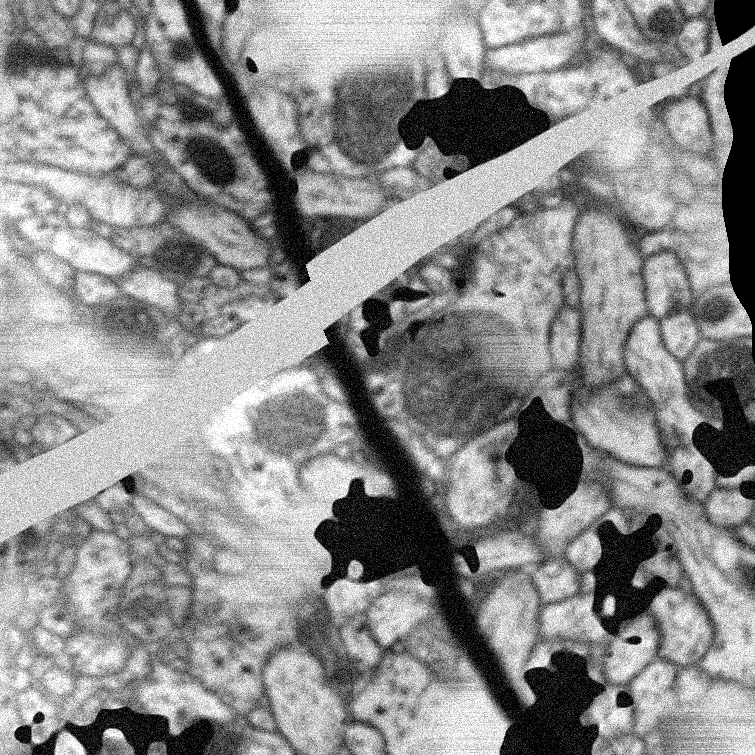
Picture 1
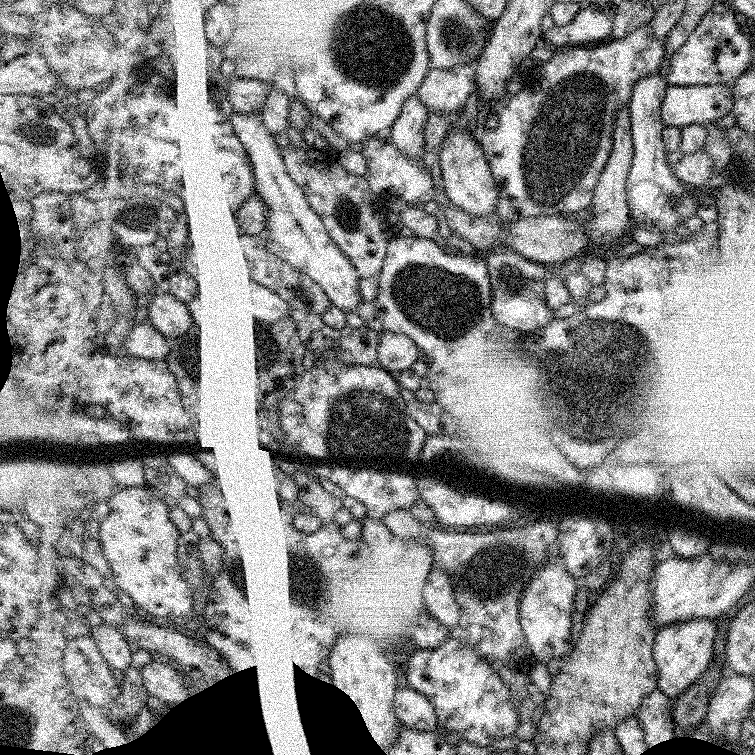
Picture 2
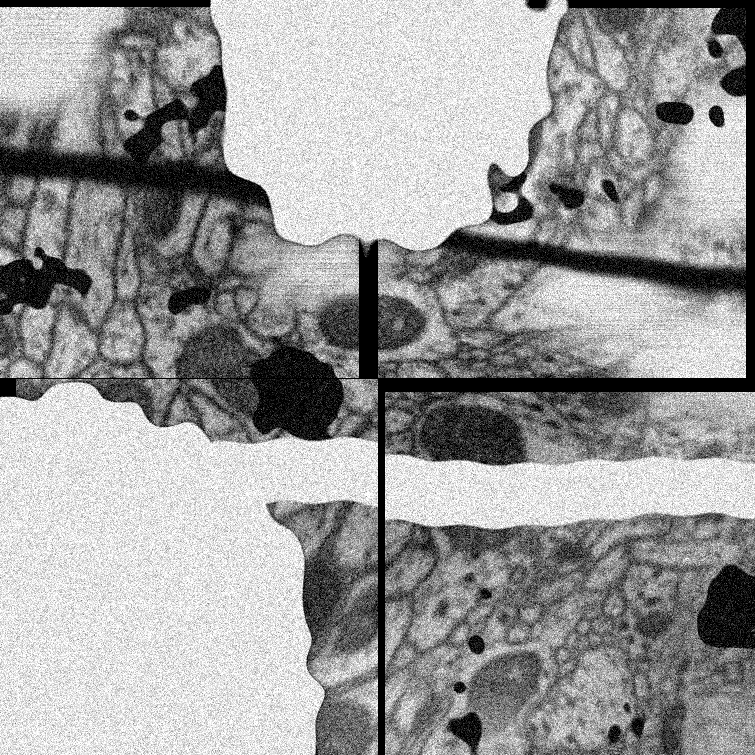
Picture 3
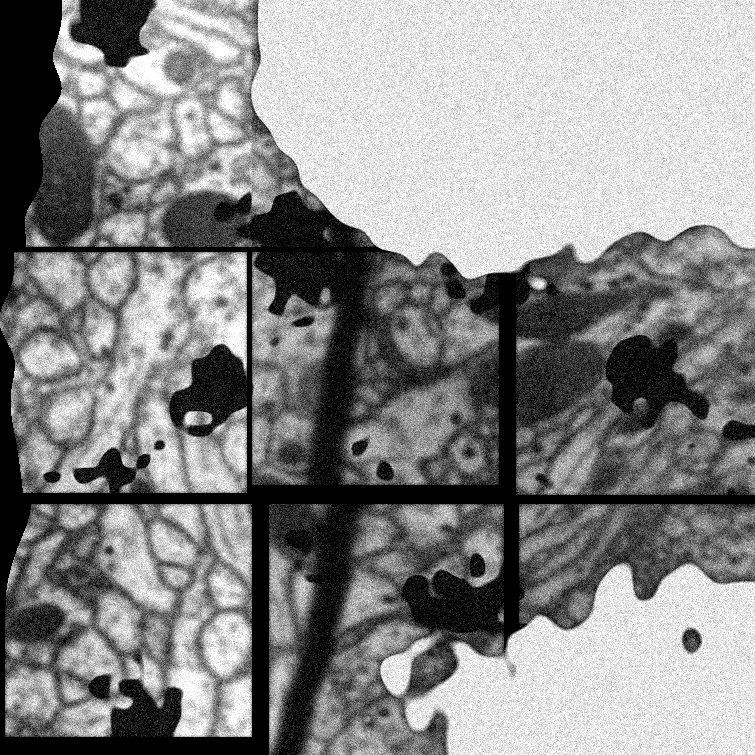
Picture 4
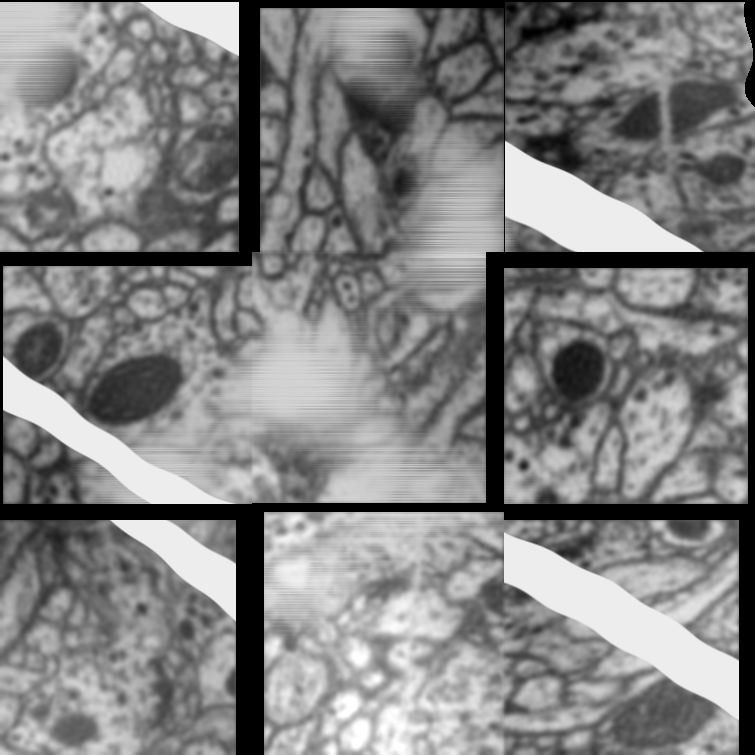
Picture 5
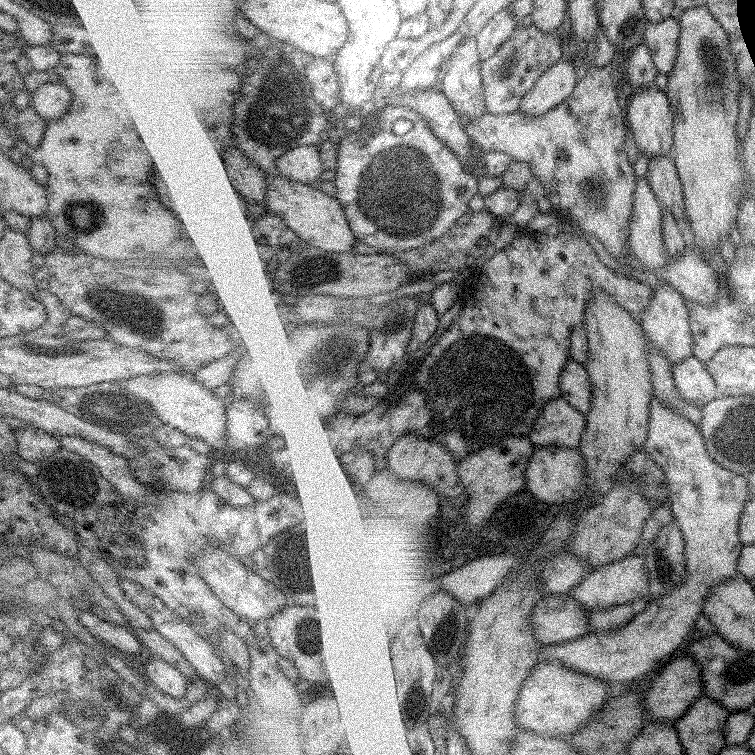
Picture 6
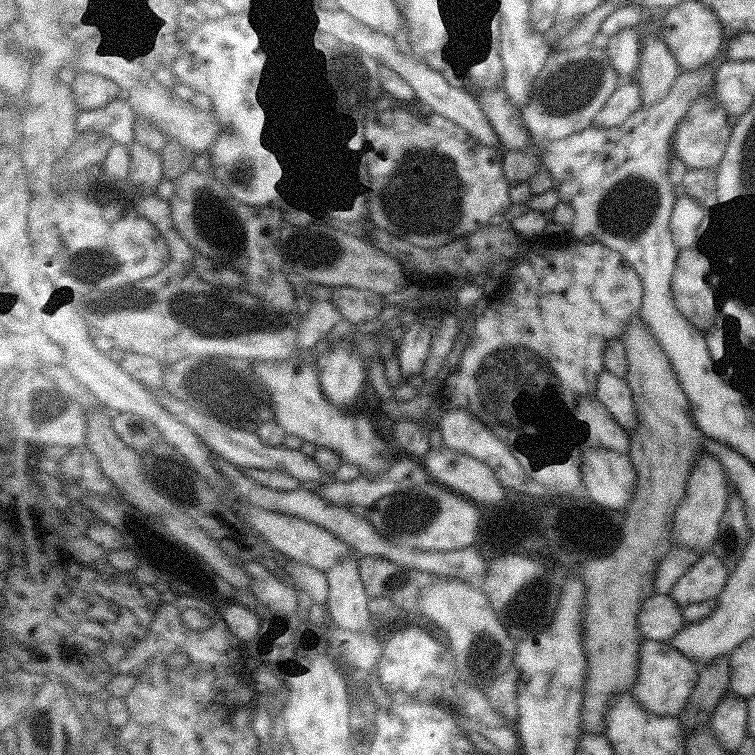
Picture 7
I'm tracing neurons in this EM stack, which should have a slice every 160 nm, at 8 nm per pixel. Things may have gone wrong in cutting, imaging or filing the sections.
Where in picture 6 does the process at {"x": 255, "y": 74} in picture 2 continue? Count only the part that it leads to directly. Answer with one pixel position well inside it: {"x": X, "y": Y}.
{"x": 10, "y": 187}

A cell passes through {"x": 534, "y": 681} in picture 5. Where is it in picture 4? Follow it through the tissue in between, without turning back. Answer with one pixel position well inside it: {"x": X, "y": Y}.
{"x": 415, "y": 333}

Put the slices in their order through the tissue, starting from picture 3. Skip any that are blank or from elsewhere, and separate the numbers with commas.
3, 2, 1, 6, 7, 4, 5

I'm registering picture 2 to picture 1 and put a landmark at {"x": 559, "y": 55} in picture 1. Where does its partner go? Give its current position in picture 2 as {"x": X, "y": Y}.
{"x": 731, "y": 98}

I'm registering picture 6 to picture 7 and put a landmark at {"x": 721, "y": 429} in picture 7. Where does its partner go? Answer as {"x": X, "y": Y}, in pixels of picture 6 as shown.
{"x": 669, "y": 420}

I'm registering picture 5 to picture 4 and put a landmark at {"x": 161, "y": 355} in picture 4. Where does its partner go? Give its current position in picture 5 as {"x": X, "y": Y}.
{"x": 9, "y": 221}

